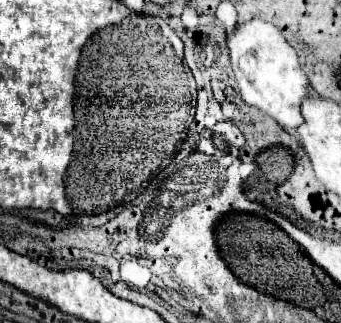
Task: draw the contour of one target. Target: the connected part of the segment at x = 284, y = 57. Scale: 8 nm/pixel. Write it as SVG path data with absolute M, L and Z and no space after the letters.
M251 20L237 24L233 36L227 38L227 46L243 102L263 110L269 116L279 116L279 124L283 128L299 128L299 124L303 124L301 104L307 96L313 94L313 90L299 66L299 58L293 46L285 40L285 36L269 22Z

